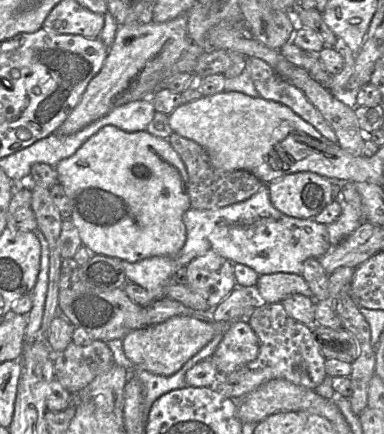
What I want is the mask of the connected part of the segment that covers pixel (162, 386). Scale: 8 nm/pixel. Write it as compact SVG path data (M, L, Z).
M136 369L135 376L140 380L144 388L147 417L153 403L162 395L183 388L187 369L180 369L171 376L157 375L144 369Z

